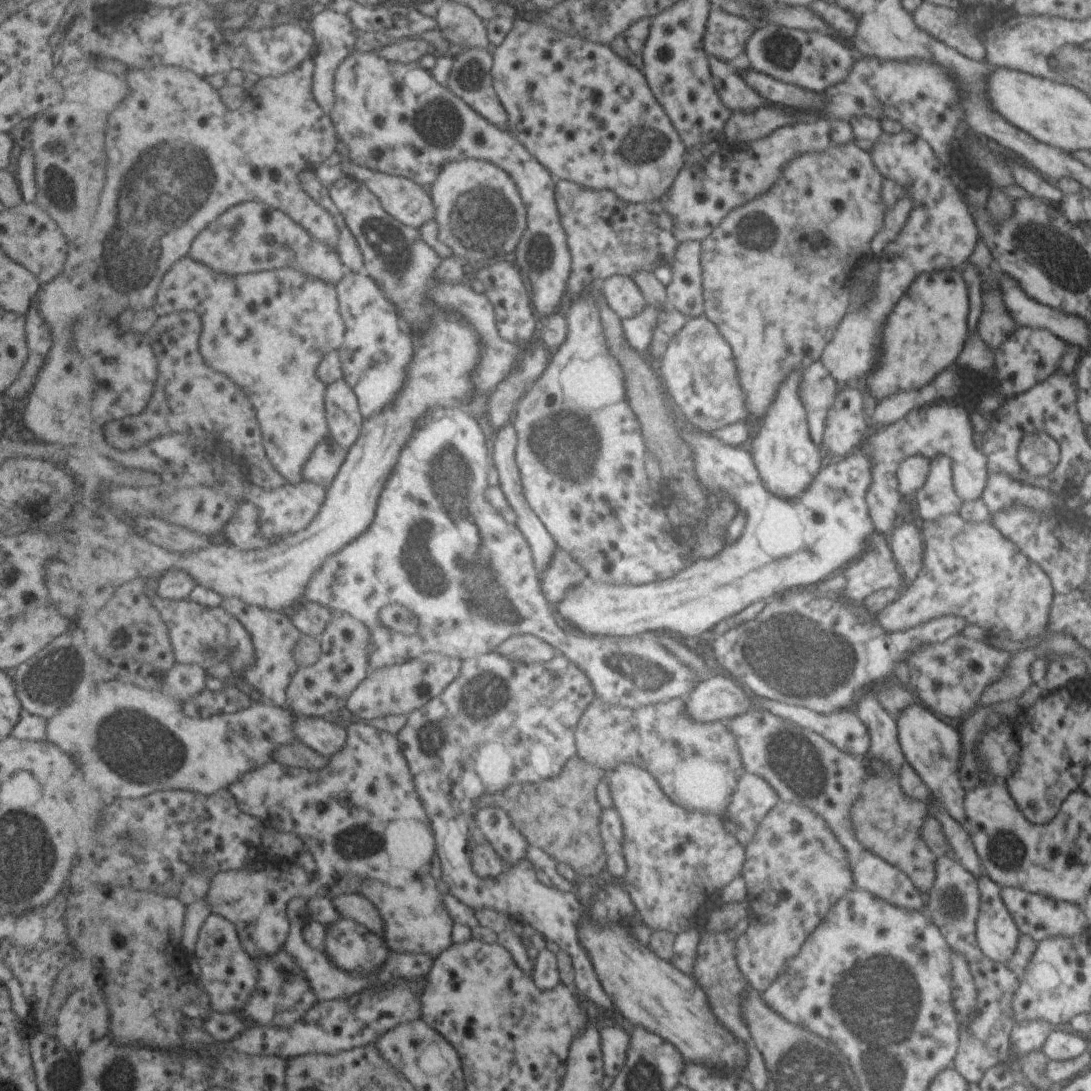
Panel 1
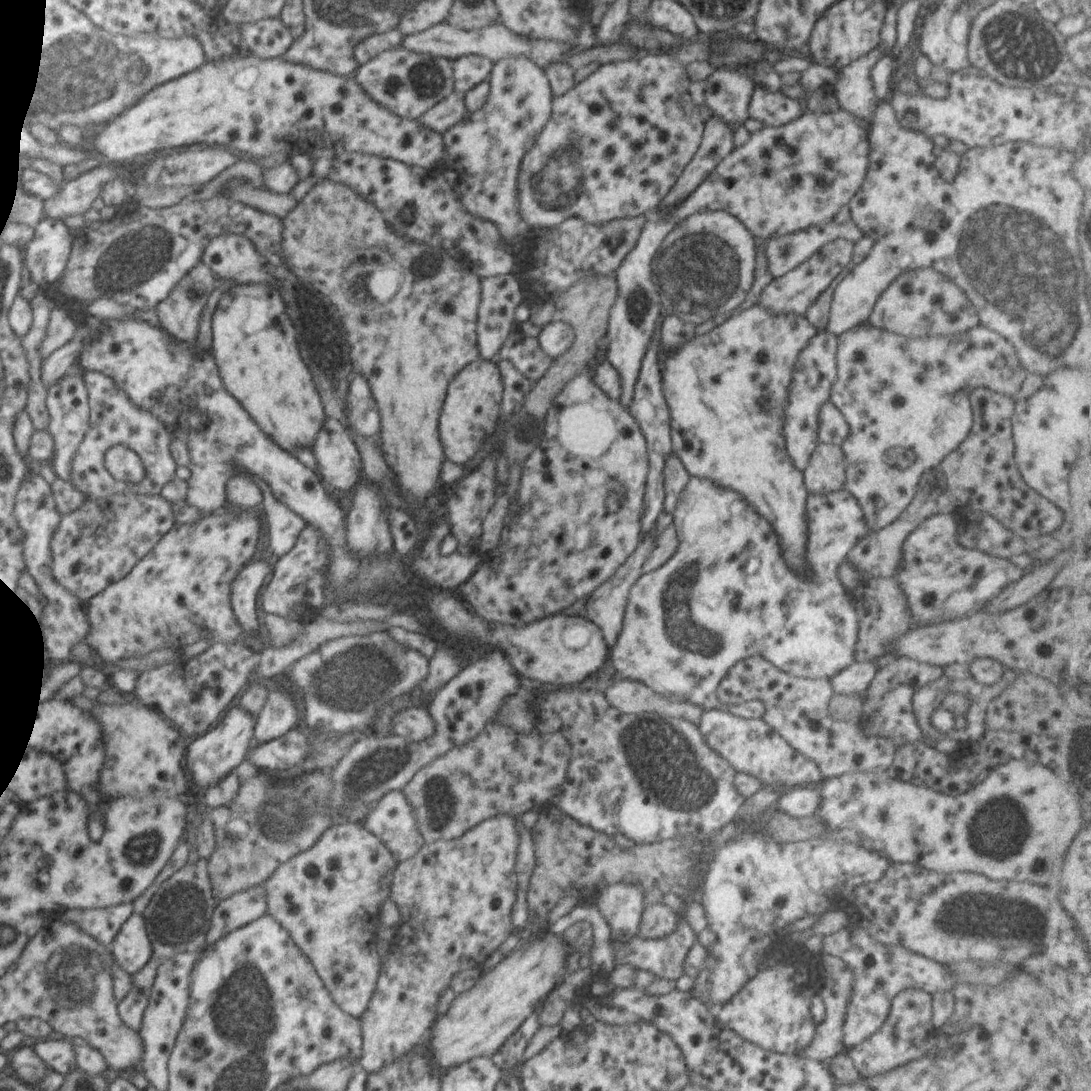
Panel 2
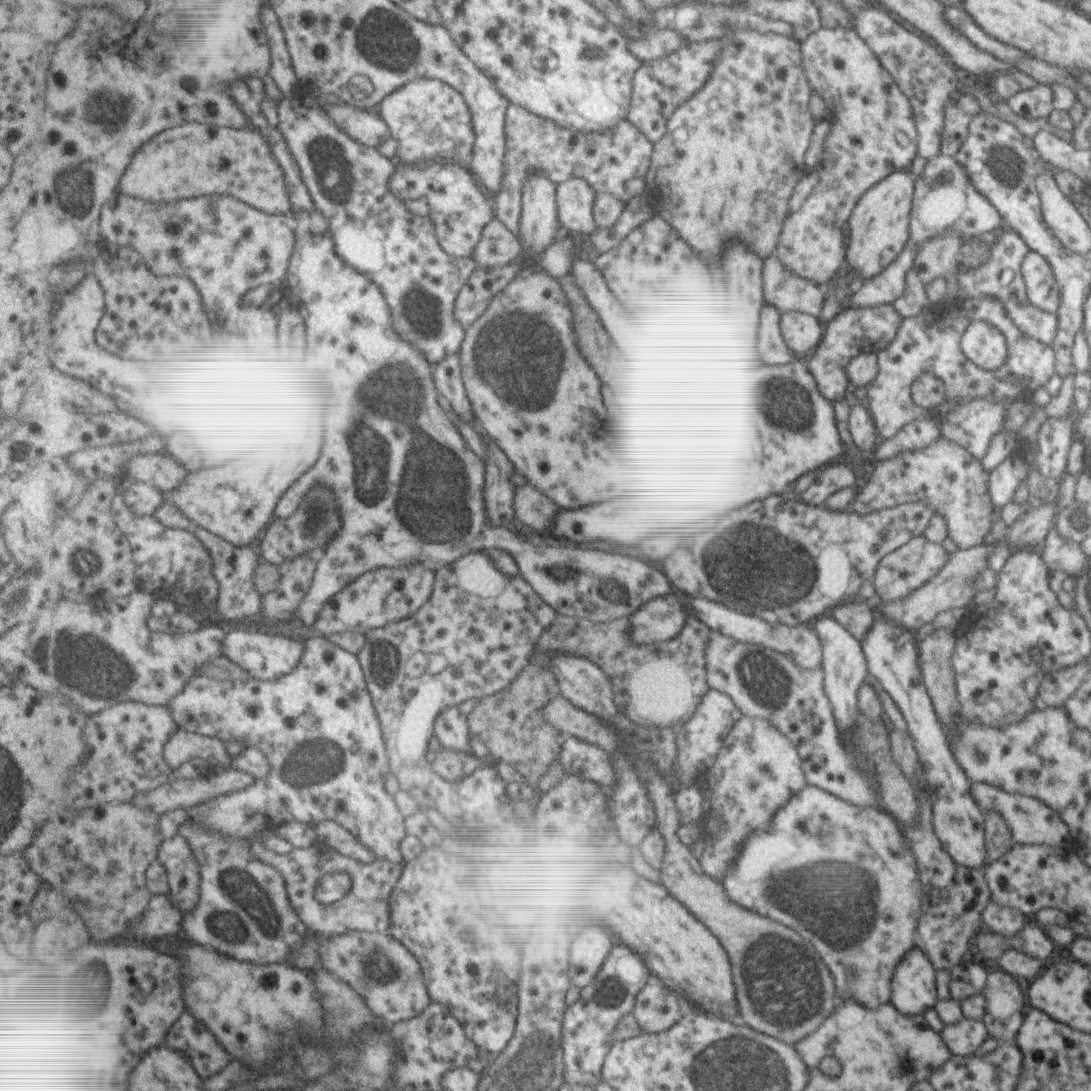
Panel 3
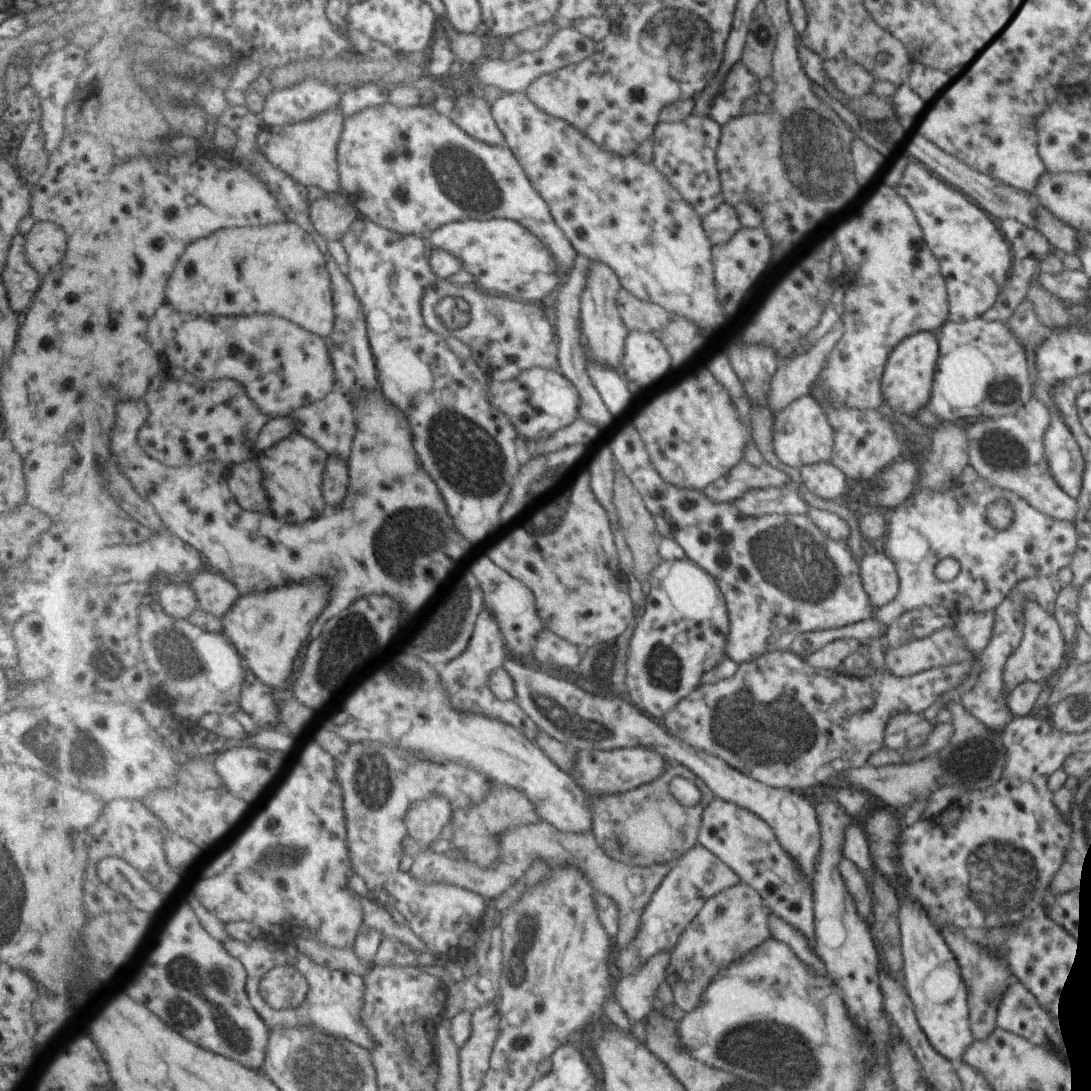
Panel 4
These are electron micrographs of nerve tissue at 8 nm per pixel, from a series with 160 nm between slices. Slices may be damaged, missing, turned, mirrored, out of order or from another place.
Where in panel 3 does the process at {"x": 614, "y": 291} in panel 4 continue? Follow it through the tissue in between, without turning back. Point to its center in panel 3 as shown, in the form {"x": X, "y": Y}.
{"x": 541, "y": 399}

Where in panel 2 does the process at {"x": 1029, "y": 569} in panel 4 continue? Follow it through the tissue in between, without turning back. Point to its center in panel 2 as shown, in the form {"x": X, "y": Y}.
{"x": 113, "y": 420}

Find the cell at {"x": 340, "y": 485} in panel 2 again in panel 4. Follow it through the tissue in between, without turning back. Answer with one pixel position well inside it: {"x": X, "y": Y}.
{"x": 825, "y": 480}

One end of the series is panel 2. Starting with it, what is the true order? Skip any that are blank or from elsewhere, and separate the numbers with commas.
2, 1, 3, 4

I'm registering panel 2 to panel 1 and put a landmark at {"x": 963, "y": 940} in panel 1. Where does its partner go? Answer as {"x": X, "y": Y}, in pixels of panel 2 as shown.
{"x": 170, "y": 955}

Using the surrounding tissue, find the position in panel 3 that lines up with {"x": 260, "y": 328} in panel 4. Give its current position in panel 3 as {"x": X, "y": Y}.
{"x": 202, "y": 216}

